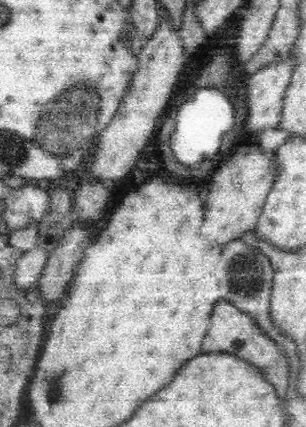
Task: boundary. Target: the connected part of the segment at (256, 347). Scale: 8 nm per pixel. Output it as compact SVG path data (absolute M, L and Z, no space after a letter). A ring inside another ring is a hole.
M215 301L211 305L209 327L201 341L199 352L199 356L231 356L237 361L243 361L244 365L255 369L264 382L271 386L271 393L275 394L277 400L281 400L288 389L289 365L287 365L287 359L280 355L277 345L274 341L260 337L259 332L255 332L255 326L251 324L251 320L243 316L243 313L235 311L231 304L224 303L224 301Z

